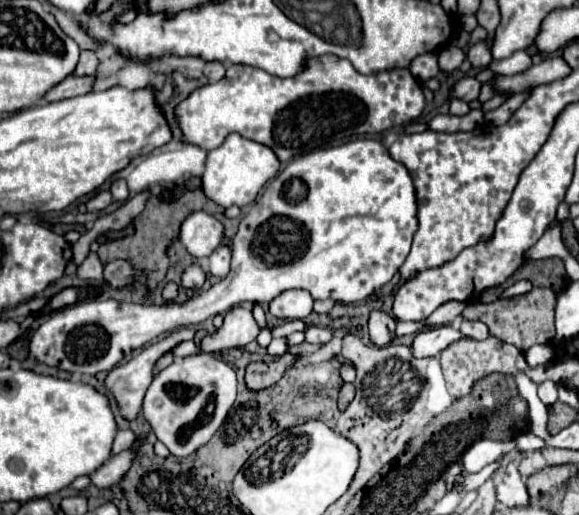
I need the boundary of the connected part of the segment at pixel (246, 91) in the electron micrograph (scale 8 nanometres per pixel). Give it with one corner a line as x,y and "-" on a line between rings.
319,56
307,58
303,70
291,78
279,78
261,68
231,64
219,82
197,88
179,102
175,106
175,118
183,142
187,144
213,150
221,146
231,132
237,132
243,138
271,148
281,162
289,162
301,152
301,128
303,154
307,154
311,150
329,148
331,132
335,134
333,146
339,146
351,136
379,134
397,124
405,126
419,118
423,106
425,98
421,86
407,68
363,76
349,60

